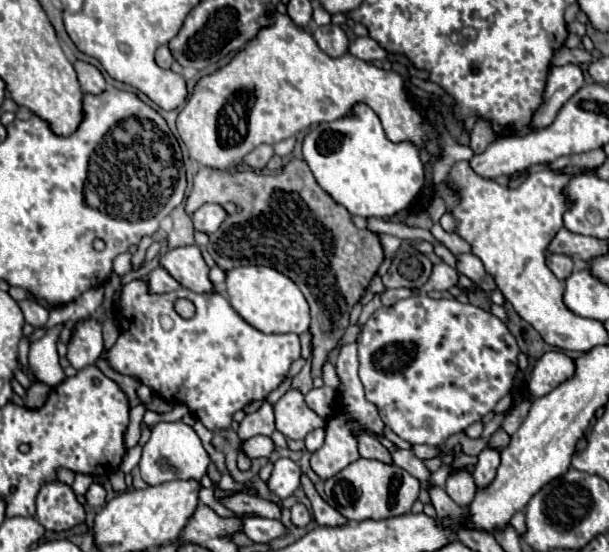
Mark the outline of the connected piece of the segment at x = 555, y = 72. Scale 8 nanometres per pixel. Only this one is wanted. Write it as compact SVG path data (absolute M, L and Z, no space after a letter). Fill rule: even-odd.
M568 63L568 65L560 65L560 67L552 67L548 73L548 83L546 83L546 91L544 91L544 101L538 109L538 113L534 115L532 125L542 129L548 127L556 113L560 111L560 107L584 85L584 73L578 65Z

